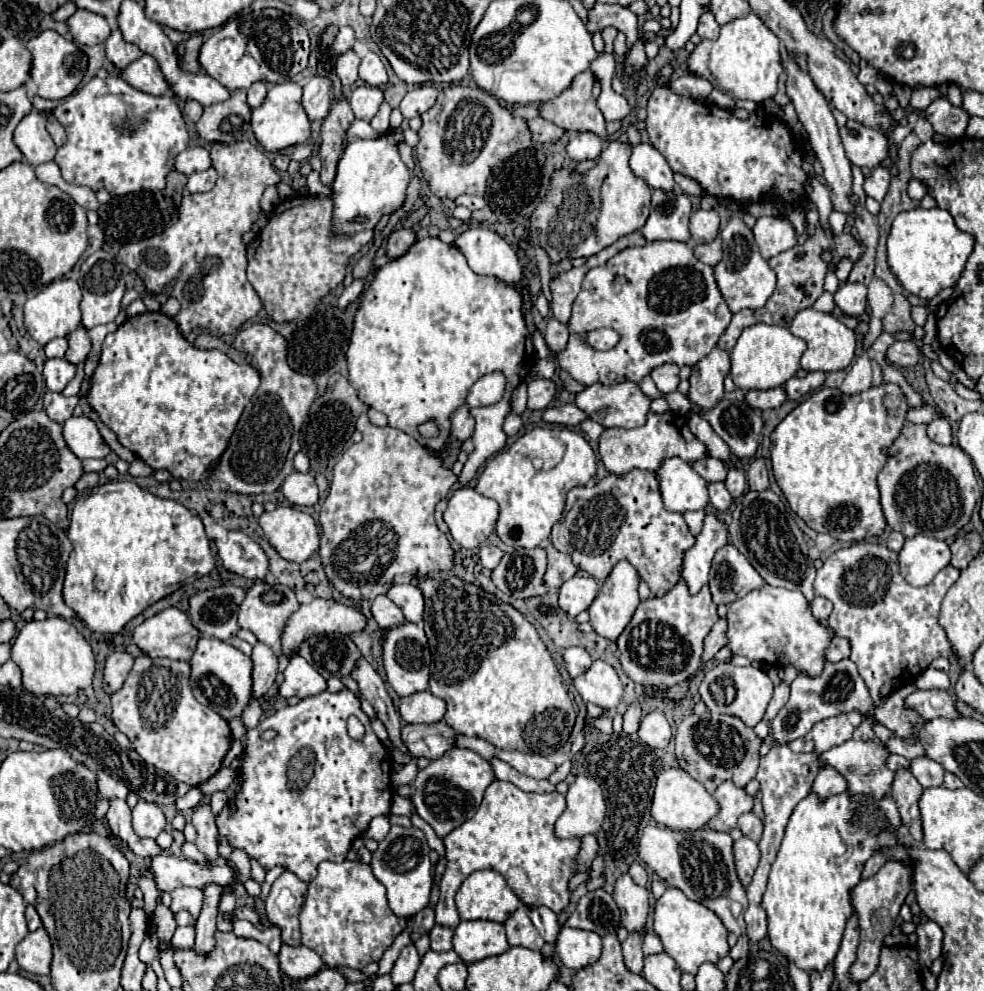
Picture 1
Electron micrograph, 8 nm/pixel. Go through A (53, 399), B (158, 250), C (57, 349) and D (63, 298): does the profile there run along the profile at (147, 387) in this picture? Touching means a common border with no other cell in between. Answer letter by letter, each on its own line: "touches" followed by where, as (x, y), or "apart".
A: touches (90, 385)
B: touches (177, 327)
C: apart
D: apart

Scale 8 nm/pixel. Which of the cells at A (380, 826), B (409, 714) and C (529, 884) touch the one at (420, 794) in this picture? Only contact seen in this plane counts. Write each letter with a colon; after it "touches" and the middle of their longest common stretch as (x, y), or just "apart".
A: apart
B: apart
C: touches (473, 813)

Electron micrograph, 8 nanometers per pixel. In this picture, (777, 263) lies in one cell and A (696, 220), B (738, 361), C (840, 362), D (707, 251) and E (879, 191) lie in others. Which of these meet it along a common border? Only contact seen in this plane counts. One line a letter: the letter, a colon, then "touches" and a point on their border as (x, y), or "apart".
A: apart
B: touches (773, 324)
C: touches (797, 313)
D: apart
E: apart

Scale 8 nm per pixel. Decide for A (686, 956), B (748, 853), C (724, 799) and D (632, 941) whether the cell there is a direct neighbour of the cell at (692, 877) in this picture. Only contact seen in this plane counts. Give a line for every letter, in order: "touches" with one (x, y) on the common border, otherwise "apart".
A: touches (701, 904)
B: touches (735, 866)
C: touches (717, 830)
D: apart

